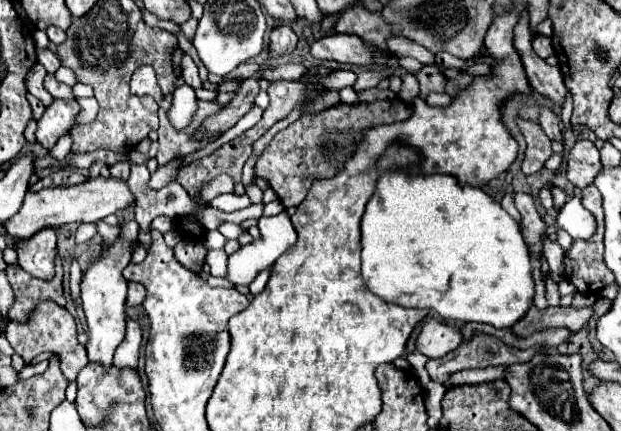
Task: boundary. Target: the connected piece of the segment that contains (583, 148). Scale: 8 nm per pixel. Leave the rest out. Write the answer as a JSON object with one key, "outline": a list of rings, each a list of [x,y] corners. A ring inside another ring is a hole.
{"outline":[[[587,139],[577,141],[577,145],[567,155],[567,177],[569,177],[569,181],[577,189],[589,187],[589,185],[593,185],[599,169],[601,169],[601,161],[599,161],[597,147]]]}

